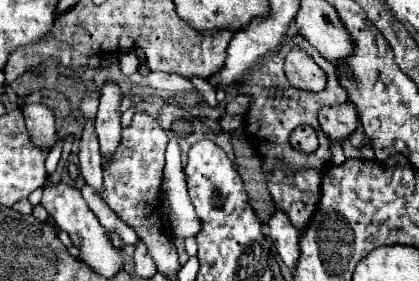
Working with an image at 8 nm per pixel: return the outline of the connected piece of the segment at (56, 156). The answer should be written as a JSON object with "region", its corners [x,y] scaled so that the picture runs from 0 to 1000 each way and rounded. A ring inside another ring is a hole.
{"region":[[[141,502],[112,552],[112,566],[107,573],[107,598],[115,619],[124,619],[134,609],[146,569],[146,552],[148,509],[146,502]]]}

